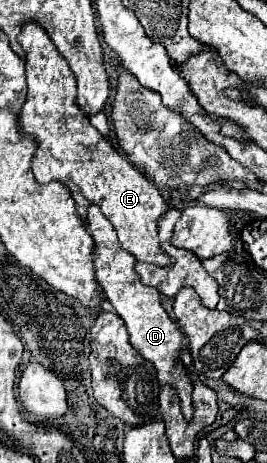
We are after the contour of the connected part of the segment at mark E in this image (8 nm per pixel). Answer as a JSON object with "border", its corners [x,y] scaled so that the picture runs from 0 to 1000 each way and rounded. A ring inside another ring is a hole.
{"border":[[[112,48],[67,73],[67,91],[97,108],[105,164],[105,212],[67,246],[67,263],[82,285],[127,294],[142,307],[142,324],[120,346],[135,393],[180,397],[210,389],[247,397],[307,479],[322,479],[330,445],[360,441],[434,492],[464,540],[502,549],[524,566],[637,575],[644,562],[592,518],[592,471],[607,471],[629,454],[592,406],[532,371],[517,371],[502,354],[449,337],[285,229],[277,160],[172,78],[172,65],[157,65],[150,52]]]}

